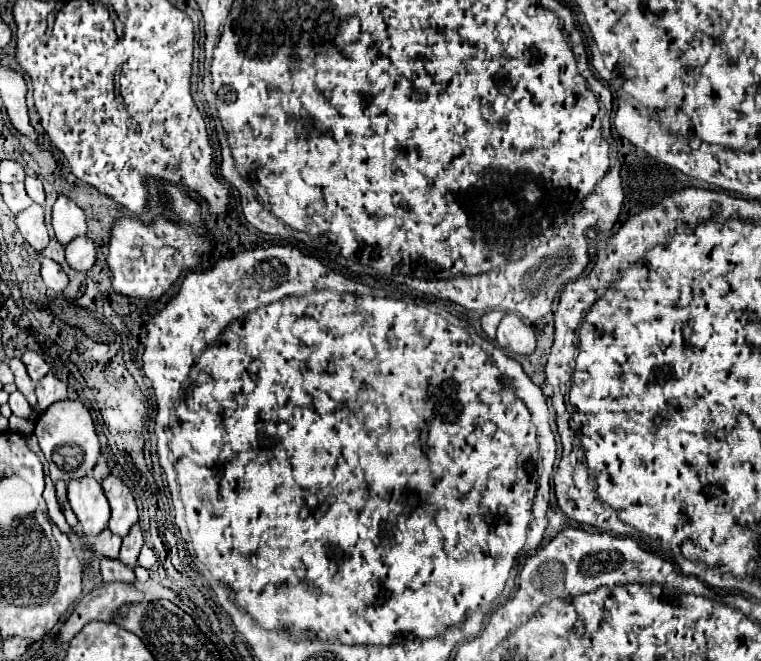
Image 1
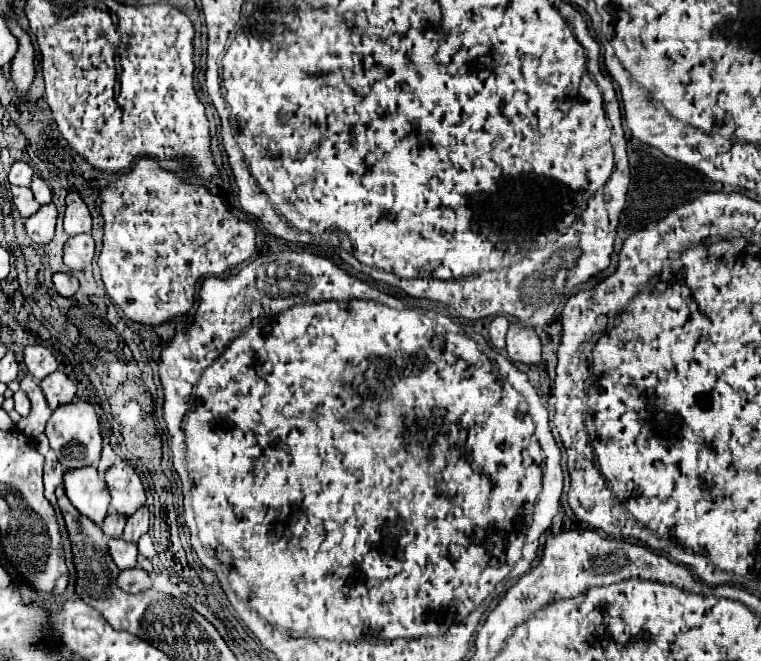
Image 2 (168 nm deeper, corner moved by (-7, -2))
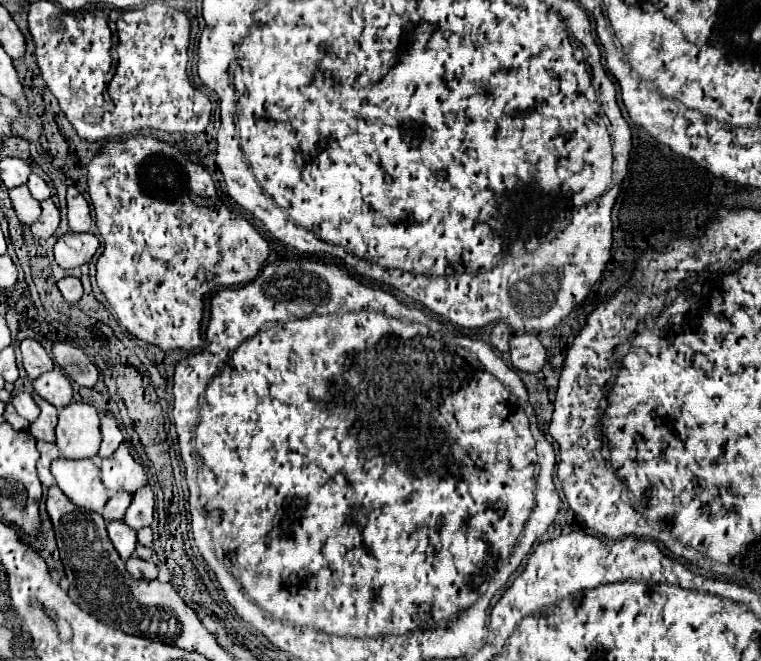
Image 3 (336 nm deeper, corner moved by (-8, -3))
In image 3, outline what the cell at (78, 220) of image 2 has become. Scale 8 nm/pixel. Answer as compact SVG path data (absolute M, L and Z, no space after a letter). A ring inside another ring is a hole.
M68 187L68 221L72 231L90 231L92 217L90 217L90 207L82 193L76 187Z

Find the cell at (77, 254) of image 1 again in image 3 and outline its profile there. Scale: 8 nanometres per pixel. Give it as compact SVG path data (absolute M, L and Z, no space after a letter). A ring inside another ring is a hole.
M64 233L56 239L54 257L62 269L74 269L84 263L90 263L100 241L92 233Z

